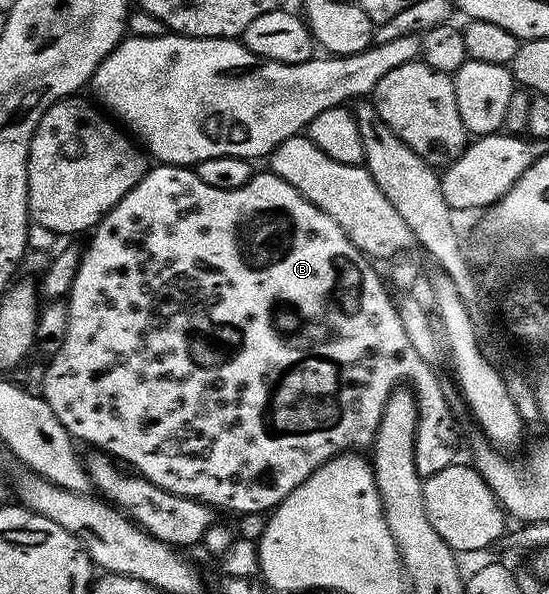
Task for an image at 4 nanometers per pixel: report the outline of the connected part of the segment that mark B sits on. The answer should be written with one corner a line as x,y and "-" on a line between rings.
156,163
154,166
148,167
141,182
137,182
137,186
133,186
133,190
129,190
129,194
125,194
125,198
121,198
121,202
117,202
117,206
109,209
98,224
90,229
90,236
91,241
88,242
87,248
85,244
79,257
77,274
71,283
71,291
65,297
69,310
69,330
65,334
65,346
61,346
61,350
57,350
57,354
50,357
48,364
51,365
43,372
43,389
41,389
43,400
49,404
49,408
53,410
58,421
76,441
84,440
85,443
91,444
87,446
107,453
108,456
124,465
126,465
125,463
132,464
135,467
132,469
138,475
161,486
161,490
172,492
174,496
201,500
205,504
210,504
212,509
224,508
227,512
235,512
234,514
267,514
285,498
289,498
289,494
293,494
293,490
297,490
297,486
301,486
301,482
305,482
305,478
309,478
309,474
313,474
313,470
317,470
325,461
332,460
334,456
342,456
344,452
350,452
352,449
363,450
363,447
366,449
375,438
375,429
388,396
395,387
406,382
413,389
416,402
419,404
419,421
416,428
416,468
420,475
426,478
437,474
437,470
445,470
445,466
456,463
455,447
459,444
459,436
455,433
455,416
451,413
453,404
442,392
444,381
435,377
435,368
419,358
416,351
413,350
405,329
403,329
399,309
393,300
391,302
392,293
389,291
384,277
371,269
372,261
364,256
357,246
353,246
353,242
345,234
345,230
341,230
341,226
337,226
337,222
333,222
333,218
329,218
329,214
325,214
317,206
313,206
313,202
306,200
296,188
289,186
289,182
285,182
274,172
259,170
239,189
218,189
203,182
197,172
190,167

